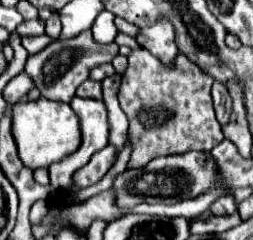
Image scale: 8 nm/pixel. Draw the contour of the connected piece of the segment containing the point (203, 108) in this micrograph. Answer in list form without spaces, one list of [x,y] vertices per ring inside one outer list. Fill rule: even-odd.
[[[144,48],[130,52],[128,68],[122,74],[122,86],[118,92],[120,106],[130,122],[130,138],[134,146],[128,168],[142,168],[156,156],[184,154],[188,150],[210,152],[216,144],[220,144],[220,140],[224,140],[224,134],[212,108],[212,84],[214,80],[208,78],[208,74],[200,72],[200,68],[196,68],[184,54],[178,54],[172,66],[164,66]],[[156,106],[164,106],[170,116],[166,122],[146,126],[146,122],[140,120],[140,114],[150,112]]]

